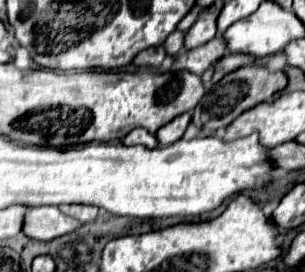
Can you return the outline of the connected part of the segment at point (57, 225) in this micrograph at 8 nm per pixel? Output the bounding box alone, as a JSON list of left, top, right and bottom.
[22,207,80,241]

